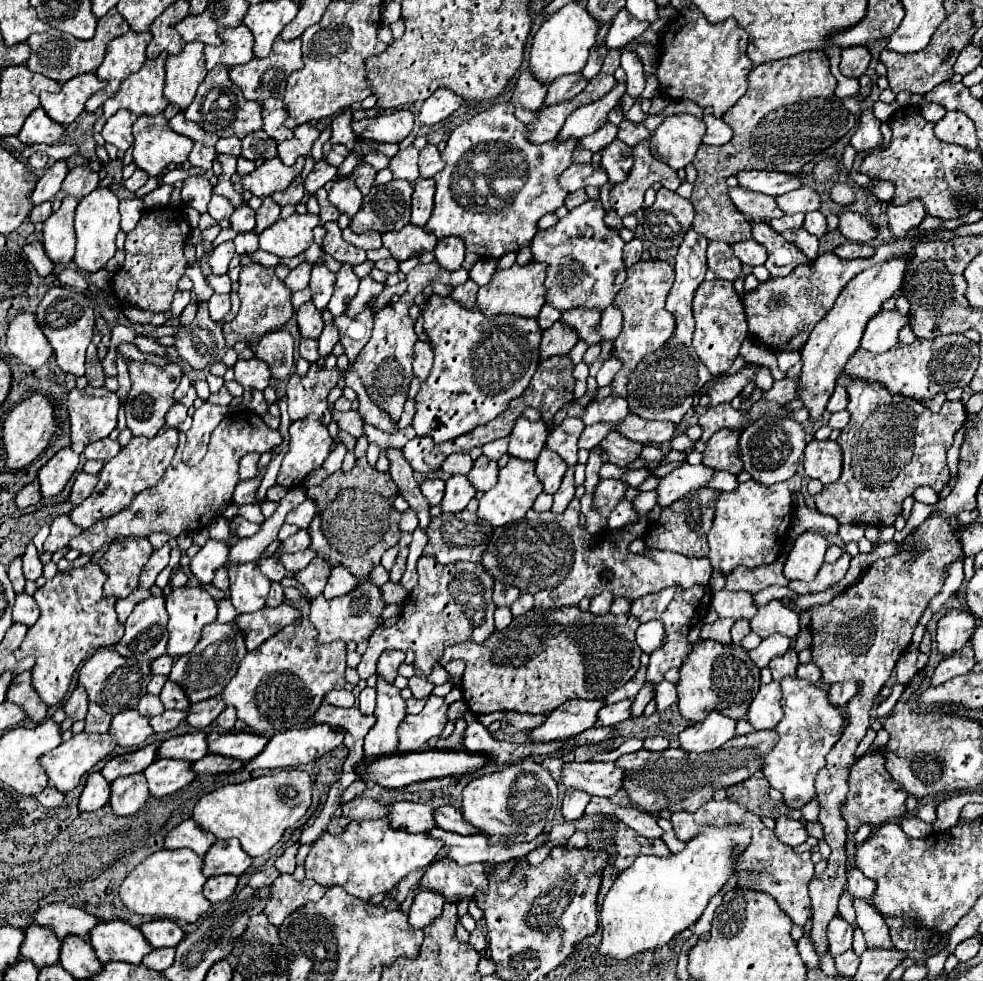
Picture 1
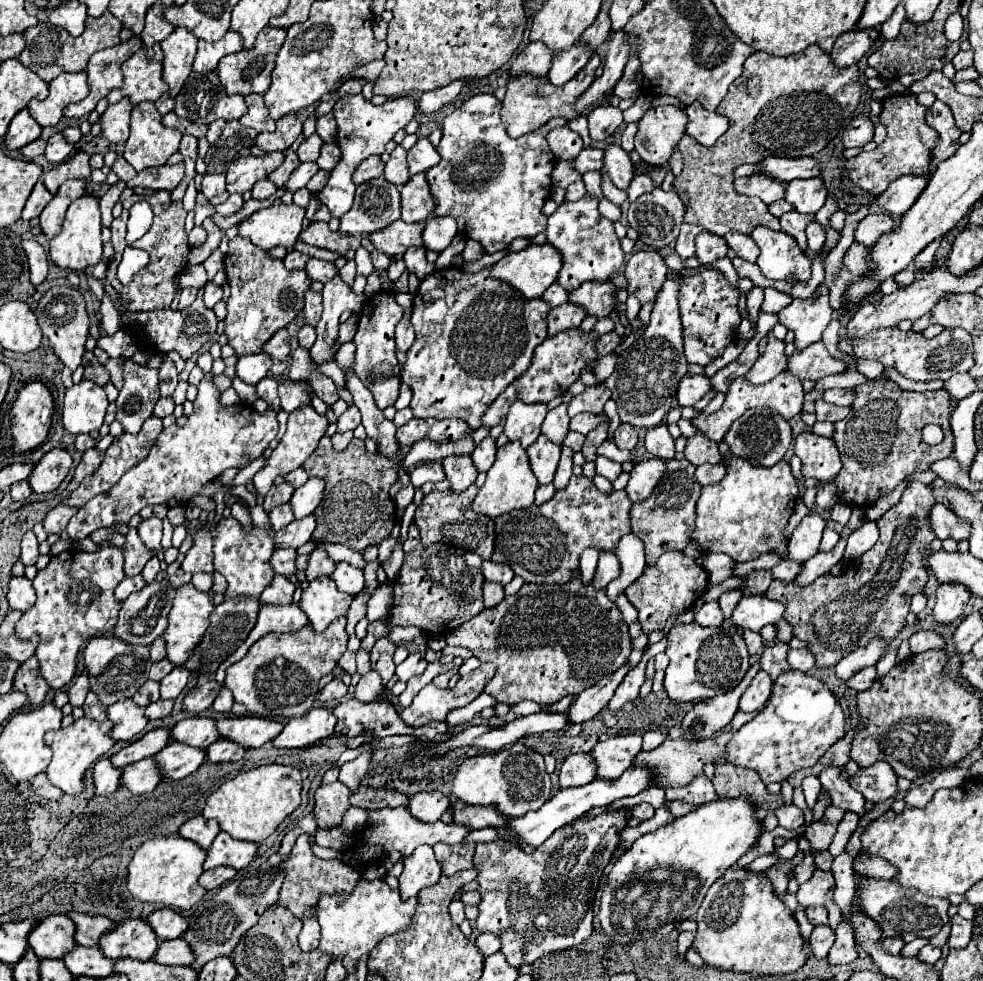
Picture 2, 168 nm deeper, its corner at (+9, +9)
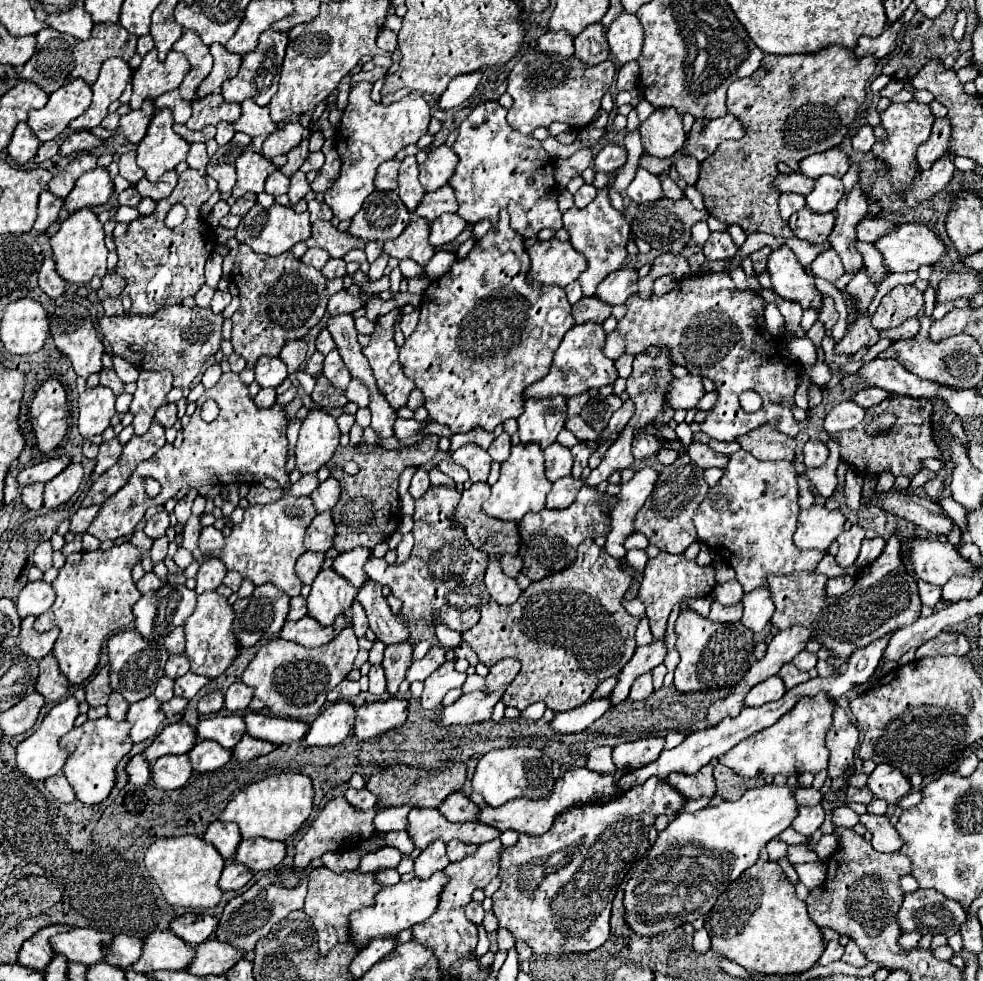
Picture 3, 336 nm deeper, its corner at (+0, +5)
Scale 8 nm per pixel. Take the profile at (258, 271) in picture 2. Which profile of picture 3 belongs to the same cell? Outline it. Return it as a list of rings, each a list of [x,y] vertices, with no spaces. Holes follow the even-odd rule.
[[[240,244],[230,276],[240,290],[240,308],[232,316],[230,342],[234,352],[250,366],[256,364],[260,356],[278,356],[282,344],[304,338],[324,316],[330,296],[342,290],[342,278],[324,278],[316,268],[296,260],[292,252],[284,252],[282,256],[262,256],[246,244]]]

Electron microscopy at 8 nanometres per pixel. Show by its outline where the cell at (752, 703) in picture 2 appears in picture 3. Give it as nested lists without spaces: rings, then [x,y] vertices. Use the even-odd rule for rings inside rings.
[[[772,676],[760,684],[756,684],[744,698],[746,706],[762,706],[768,702],[774,702],[778,698],[782,698],[786,692],[786,686],[782,684],[780,676]]]

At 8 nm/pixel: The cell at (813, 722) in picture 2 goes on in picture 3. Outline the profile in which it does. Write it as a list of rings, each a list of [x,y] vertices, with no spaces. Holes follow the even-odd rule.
[[[822,692],[816,698],[802,698],[788,714],[784,714],[774,726],[764,728],[762,732],[738,742],[726,754],[718,758],[720,764],[732,768],[738,776],[798,776],[800,772],[820,772],[828,766],[828,748],[824,744],[826,732],[832,726],[834,702],[828,700]]]

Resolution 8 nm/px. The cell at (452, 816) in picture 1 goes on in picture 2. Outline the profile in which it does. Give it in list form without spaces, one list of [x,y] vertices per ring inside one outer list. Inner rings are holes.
[[[461,800],[451,804],[449,812],[453,814],[455,824],[461,824],[461,826],[465,826],[469,830],[487,828],[487,826],[499,826],[501,828],[507,822],[507,818],[503,814],[499,814],[493,806],[477,808],[477,806],[467,806]]]

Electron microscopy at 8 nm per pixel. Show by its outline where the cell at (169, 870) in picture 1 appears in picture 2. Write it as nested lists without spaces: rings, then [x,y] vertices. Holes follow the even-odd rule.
[[[181,836],[151,838],[137,848],[133,860],[129,862],[127,890],[141,902],[159,902],[173,910],[187,910],[205,894],[205,888],[197,884],[197,878],[203,872],[203,860],[205,850]]]

